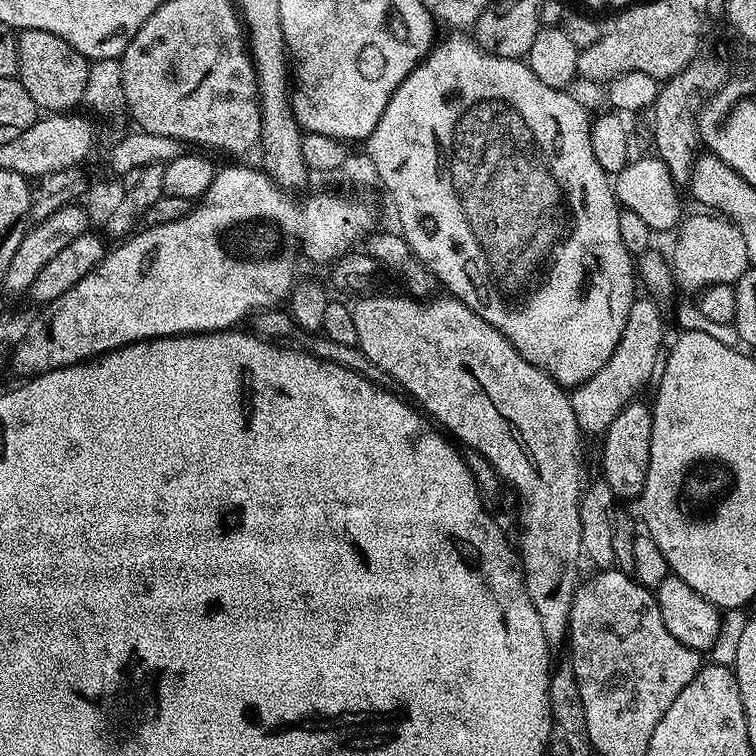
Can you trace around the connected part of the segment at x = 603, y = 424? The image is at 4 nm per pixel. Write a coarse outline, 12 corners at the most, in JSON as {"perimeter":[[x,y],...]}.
{"perimeter":[[634,300],[609,362],[571,391],[583,433],[602,434],[649,385],[664,322]]}

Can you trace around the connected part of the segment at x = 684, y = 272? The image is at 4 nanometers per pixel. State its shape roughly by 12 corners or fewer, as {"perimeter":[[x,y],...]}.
{"perimeter":[[719,214],[687,217],[670,253],[693,294],[735,285],[750,268],[745,239]]}

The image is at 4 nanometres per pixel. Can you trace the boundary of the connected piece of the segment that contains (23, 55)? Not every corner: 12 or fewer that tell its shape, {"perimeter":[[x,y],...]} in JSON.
{"perimeter":[[46,30],[17,35],[20,85],[64,114],[86,94],[90,62]]}

